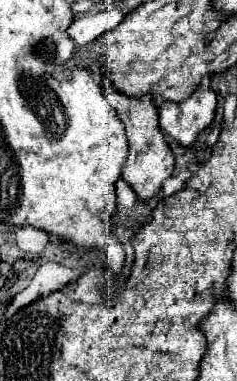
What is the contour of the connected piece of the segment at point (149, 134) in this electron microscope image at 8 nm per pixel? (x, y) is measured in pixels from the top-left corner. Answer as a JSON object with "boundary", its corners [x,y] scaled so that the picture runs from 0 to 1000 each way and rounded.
{"boundary":[[[435,186],[435,202],[443,202],[451,265],[460,265],[460,276],[477,276],[477,286],[494,286],[494,307],[511,307],[527,344],[536,344],[536,365],[544,365],[544,407],[536,407],[536,423],[527,423],[527,438],[519,438],[519,470],[561,491],[561,501],[595,522],[629,522],[679,496],[688,475],[713,470],[730,459],[730,444],[738,444],[730,396],[705,381],[696,354],[671,333],[662,281],[646,276],[646,255],[629,255],[629,249],[536,255],[451,218],[443,186]]]}

